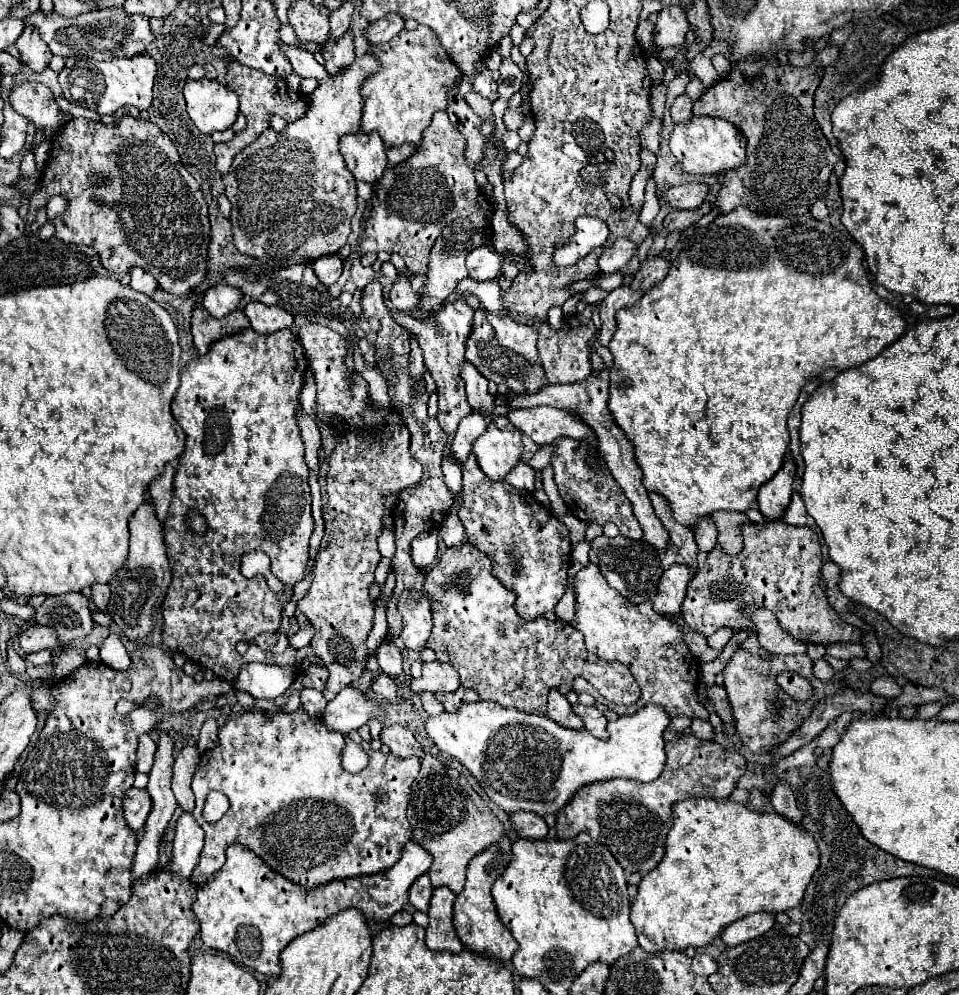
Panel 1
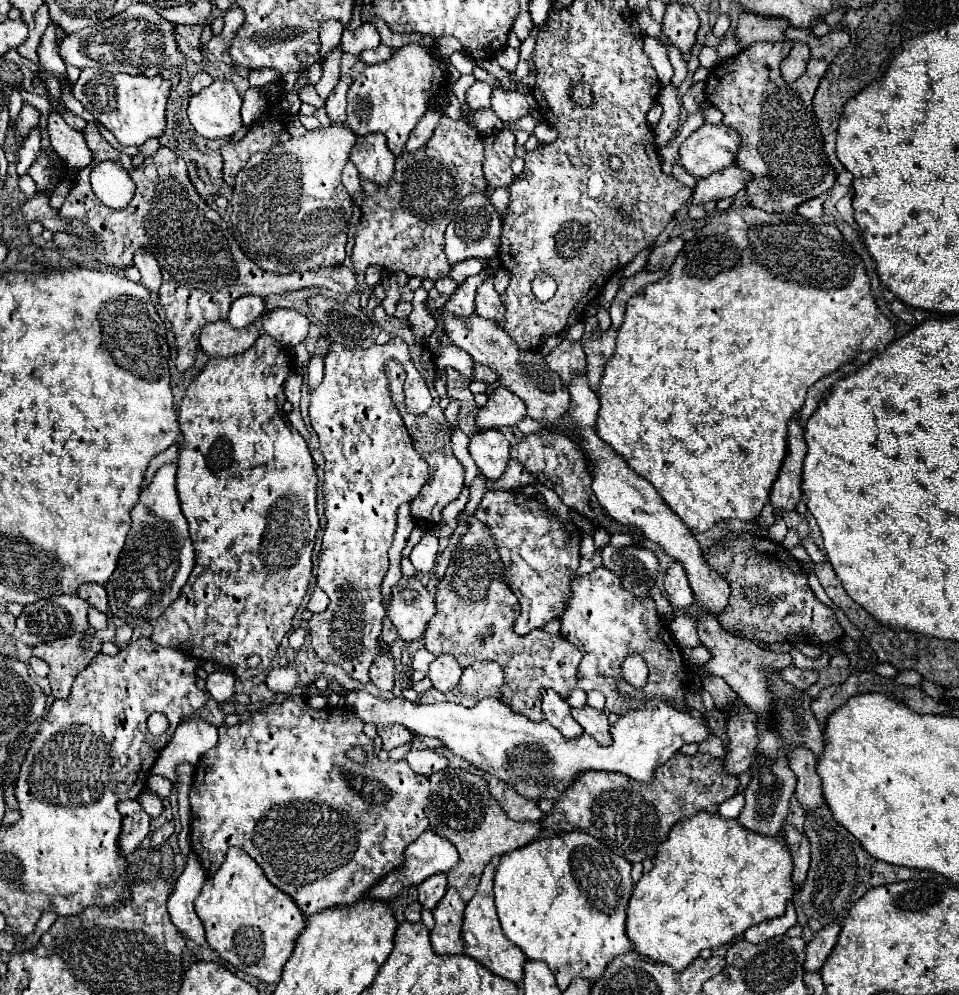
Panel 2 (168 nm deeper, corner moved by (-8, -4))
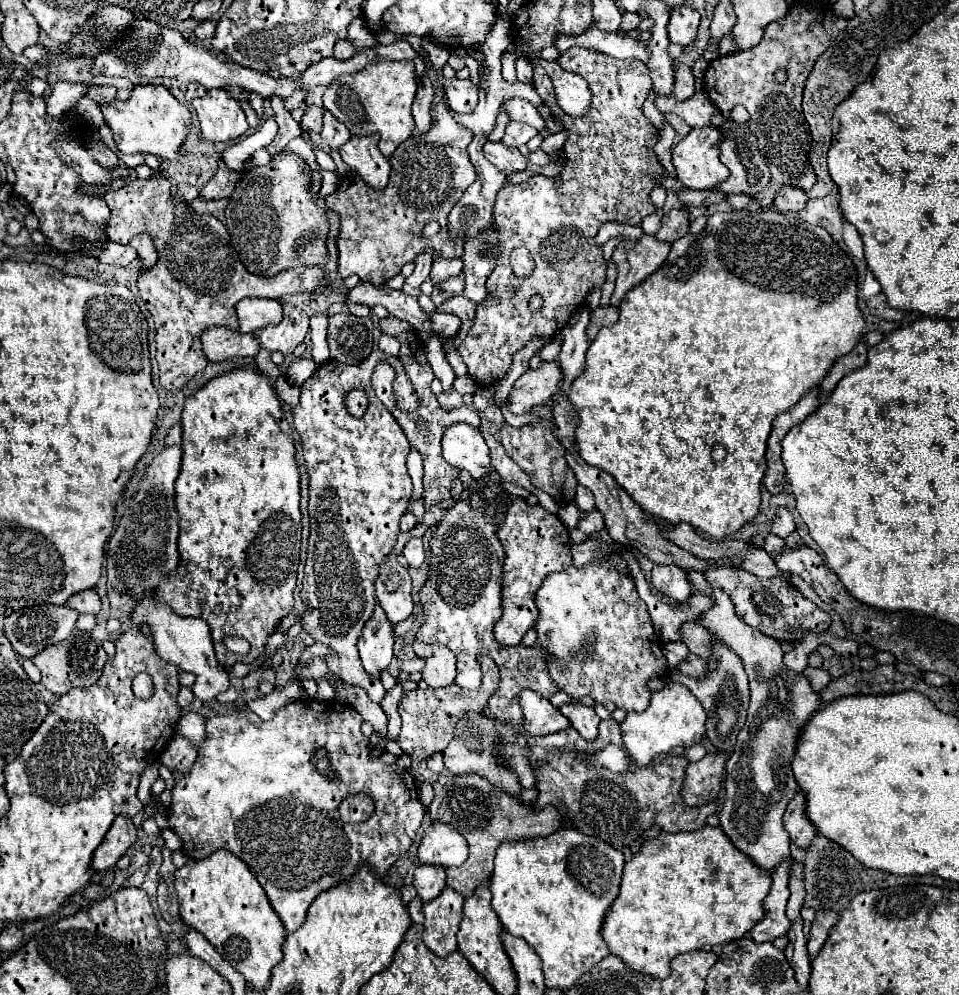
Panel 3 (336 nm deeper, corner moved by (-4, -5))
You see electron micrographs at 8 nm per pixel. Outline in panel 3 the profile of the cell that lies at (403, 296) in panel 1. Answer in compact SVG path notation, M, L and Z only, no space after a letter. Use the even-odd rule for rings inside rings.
M455 423L443 435L443 457L447 463L469 471L475 479L491 471L491 451L477 427Z

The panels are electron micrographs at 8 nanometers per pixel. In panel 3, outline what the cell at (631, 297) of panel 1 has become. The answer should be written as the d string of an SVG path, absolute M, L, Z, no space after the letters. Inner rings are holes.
M643 235L643 241L637 243L619 243L613 261L619 269L619 277L615 283L615 291L611 297L611 305L619 307L623 295L635 285L643 283L651 273L655 273L669 255L671 245L657 241L651 235Z

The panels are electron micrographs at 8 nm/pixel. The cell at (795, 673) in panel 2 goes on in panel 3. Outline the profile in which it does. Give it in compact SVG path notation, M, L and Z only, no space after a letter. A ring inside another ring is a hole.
M807 667L803 671L803 675L809 679L809 685L813 687L813 691L821 691L827 683L829 683L829 673L825 669L813 669L813 667Z

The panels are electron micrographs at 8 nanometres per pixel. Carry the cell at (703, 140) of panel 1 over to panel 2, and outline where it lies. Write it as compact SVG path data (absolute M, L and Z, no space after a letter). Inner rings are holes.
M703 124L679 148L681 166L695 178L707 178L735 162L739 134L725 124Z

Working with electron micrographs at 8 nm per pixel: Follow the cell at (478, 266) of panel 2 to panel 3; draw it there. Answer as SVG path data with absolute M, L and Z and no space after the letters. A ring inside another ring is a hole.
M437 259L433 261L431 269L431 281L433 283L443 283L447 277L457 277L463 271L463 261L461 259Z

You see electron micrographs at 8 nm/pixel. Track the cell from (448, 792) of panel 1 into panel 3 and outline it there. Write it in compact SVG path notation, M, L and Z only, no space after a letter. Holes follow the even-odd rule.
M439 775L433 783L435 797L429 805L431 821L453 825L469 845L469 857L461 867L447 869L447 885L455 889L463 899L469 899L477 885L481 885L493 869L495 849L505 841L523 841L533 837L551 835L559 829L559 813L547 807L543 811L533 811L529 805L515 801L515 797L507 797L507 793L499 793L495 785L491 785L483 777L475 775Z

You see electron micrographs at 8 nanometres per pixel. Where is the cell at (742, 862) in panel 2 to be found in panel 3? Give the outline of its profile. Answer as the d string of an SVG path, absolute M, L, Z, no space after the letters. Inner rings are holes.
M705 825L699 831L693 833L660 833L657 837L645 839L641 845L641 851L633 855L633 859L625 865L623 869L623 881L621 881L621 891L619 897L615 899L615 905L611 905L609 913L607 913L607 921L603 925L603 939L607 941L609 949L613 955L619 955L623 961L627 961L635 971L639 973L647 973L655 979L665 979L671 973L671 961L687 951L695 951L701 949L703 945L719 945L719 943L727 943L727 941L735 941L739 937L743 937L749 929L753 929L755 923L759 923L765 917L765 909L763 909L763 899L767 897L769 889L771 889L771 873L767 869L761 869L759 865L755 865L755 861L751 861L751 857L747 857L745 853L741 853L731 839L723 833L721 827L709 827Z

